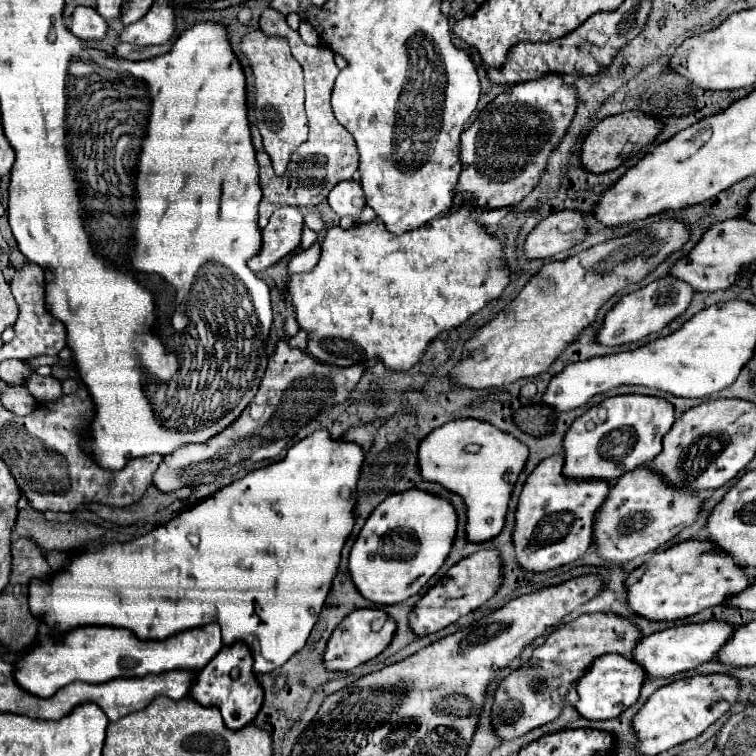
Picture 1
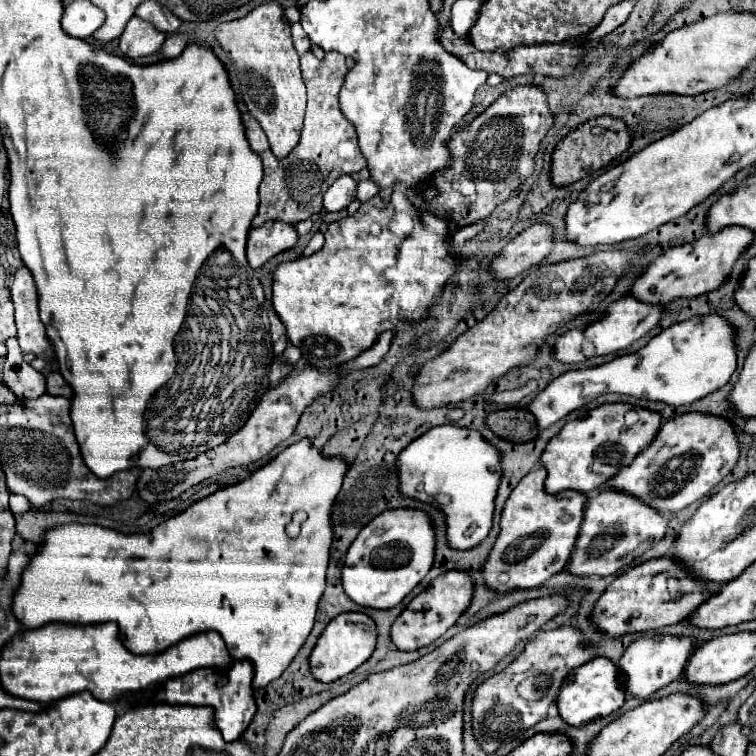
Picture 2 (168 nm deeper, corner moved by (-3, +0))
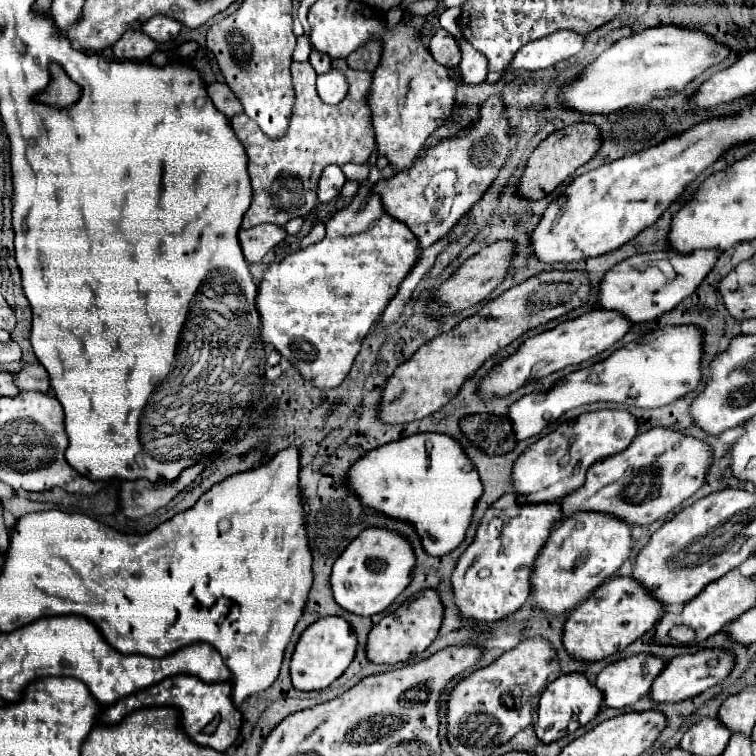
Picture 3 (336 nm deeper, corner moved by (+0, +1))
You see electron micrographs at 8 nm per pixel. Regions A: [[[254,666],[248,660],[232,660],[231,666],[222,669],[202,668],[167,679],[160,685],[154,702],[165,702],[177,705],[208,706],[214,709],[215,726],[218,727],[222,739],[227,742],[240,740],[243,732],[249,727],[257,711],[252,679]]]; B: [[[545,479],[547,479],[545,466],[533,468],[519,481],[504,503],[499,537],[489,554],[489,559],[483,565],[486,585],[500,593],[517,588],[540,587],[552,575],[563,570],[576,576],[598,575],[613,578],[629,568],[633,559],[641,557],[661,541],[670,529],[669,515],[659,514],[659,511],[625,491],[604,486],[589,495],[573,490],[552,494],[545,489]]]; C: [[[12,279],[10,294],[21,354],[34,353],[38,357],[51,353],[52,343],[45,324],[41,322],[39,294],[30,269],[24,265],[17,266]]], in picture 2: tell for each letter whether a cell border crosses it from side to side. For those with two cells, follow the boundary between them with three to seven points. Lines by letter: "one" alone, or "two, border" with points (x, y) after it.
A: one
B: two, border (589, 495), (583, 507), (578, 536), (566, 562), (566, 569)
C: one

